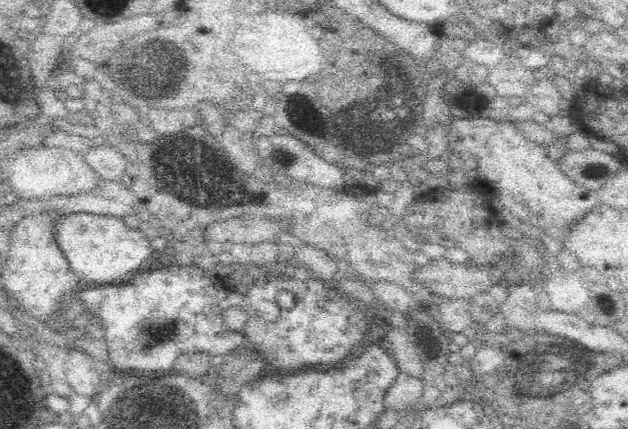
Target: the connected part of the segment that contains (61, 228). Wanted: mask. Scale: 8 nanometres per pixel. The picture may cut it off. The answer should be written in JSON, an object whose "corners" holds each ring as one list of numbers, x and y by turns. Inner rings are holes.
{"corners":[[67,214,57,220,57,244,65,254,69,268,77,274,81,284,105,286,119,284,127,278,129,272,137,270,149,258,149,240,145,240,137,230,127,228,121,220,111,216,95,216,95,214]]}

